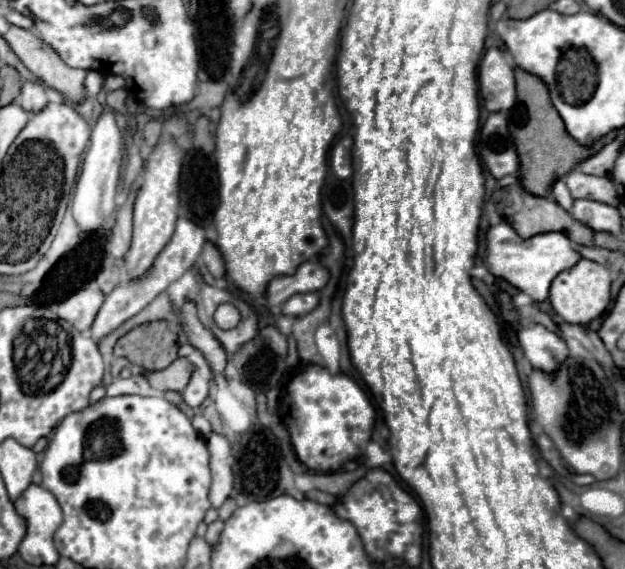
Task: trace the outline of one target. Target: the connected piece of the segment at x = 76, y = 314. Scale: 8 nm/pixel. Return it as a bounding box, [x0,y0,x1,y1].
[59,287,105,331]

